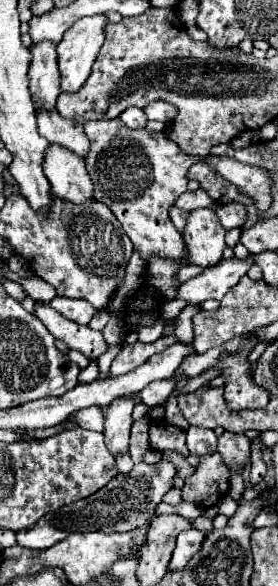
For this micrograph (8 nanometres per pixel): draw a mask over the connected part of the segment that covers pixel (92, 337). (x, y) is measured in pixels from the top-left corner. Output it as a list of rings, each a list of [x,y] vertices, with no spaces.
[[[38,303],[34,315],[52,331],[56,339],[62,339],[70,349],[84,353],[88,359],[98,359],[102,353],[108,351],[108,343],[104,341],[100,331],[90,327],[82,327],[70,319],[64,319],[46,303]]]

